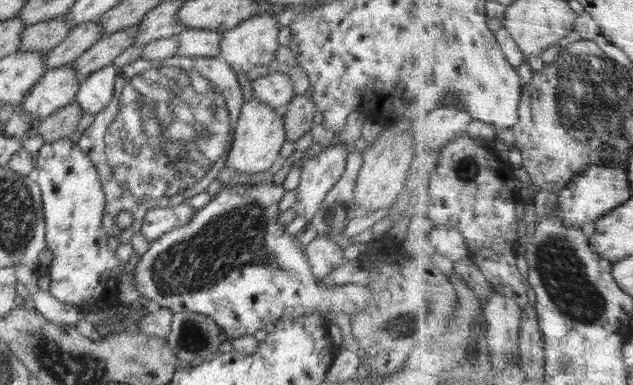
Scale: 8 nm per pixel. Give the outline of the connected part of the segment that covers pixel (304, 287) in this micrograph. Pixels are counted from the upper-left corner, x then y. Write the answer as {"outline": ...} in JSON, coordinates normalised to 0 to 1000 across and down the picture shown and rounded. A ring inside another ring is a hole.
{"outline":[[[338,465],[324,499],[332,509],[336,509],[329,532],[314,543],[302,564],[302,571],[297,579],[272,592],[270,597],[265,597],[265,605],[258,605],[251,618],[242,621],[237,629],[232,655],[227,655],[221,665],[221,675],[212,699],[212,735],[221,769],[231,771],[234,779],[240,777],[246,782],[253,797],[267,803],[273,813],[299,808],[329,818],[329,823],[333,823],[338,831],[341,844],[348,847],[349,860],[354,865],[360,886],[382,878],[385,873],[401,873],[404,860],[411,860],[411,855],[417,857],[423,839],[434,844],[438,836],[442,836],[441,829],[444,829],[447,818],[457,818],[457,823],[474,823],[476,818],[483,818],[488,808],[504,808],[504,818],[512,831],[521,836],[524,823],[532,818],[532,813],[547,813],[551,818],[558,816],[562,805],[573,805],[578,787],[589,774],[589,756],[586,753],[586,745],[581,745],[580,740],[529,738],[518,745],[504,743],[501,727],[506,725],[501,725],[494,712],[482,649],[474,639],[474,631],[463,610],[453,605],[452,587],[439,579],[439,530],[450,506],[449,491],[445,491],[445,478],[436,481],[436,475],[427,470],[425,475],[417,473],[404,481],[367,481],[367,486],[363,486],[355,483],[355,478],[349,475],[348,468]]]}

